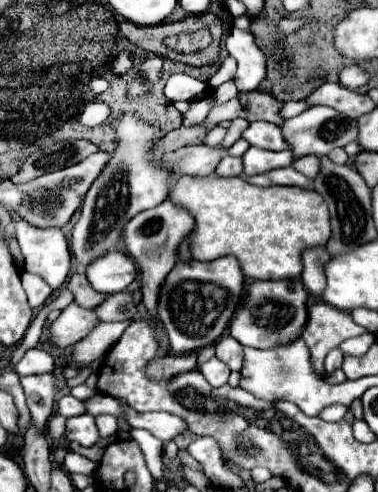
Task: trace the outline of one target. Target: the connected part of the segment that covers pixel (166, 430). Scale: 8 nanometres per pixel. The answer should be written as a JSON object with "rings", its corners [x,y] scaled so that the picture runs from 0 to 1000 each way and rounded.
{"rings":[[[336,829],[336,862],[352,866],[352,870],[394,874],[426,898],[447,898],[463,886],[500,874],[495,858],[468,841],[447,841],[447,837],[384,837],[384,841],[368,841],[368,837],[352,837],[347,829]]]}

